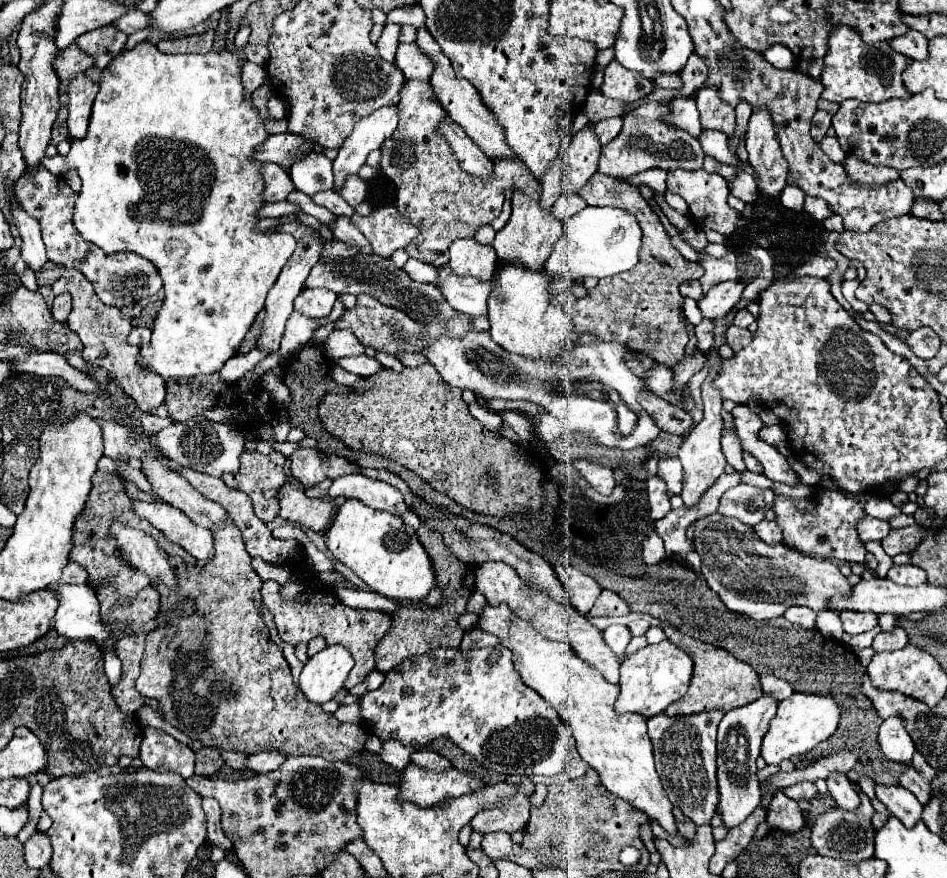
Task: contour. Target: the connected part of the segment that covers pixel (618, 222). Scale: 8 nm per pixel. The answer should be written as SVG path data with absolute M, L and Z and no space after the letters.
M587 206L575 214L561 238L555 242L555 248L545 262L545 272L553 278L563 278L567 282L581 282L583 278L607 278L625 270L631 270L639 260L641 248L641 228L627 210L621 208L593 208Z

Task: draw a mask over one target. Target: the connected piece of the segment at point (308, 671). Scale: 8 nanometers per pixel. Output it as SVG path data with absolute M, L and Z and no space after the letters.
M341 644L325 646L303 666L299 688L311 702L323 704L327 700L333 700L333 696L343 688L351 668L353 656L347 648Z

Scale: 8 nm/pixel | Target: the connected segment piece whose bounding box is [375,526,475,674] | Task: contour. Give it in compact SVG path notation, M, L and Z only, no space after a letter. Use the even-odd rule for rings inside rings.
M421 526L417 530L417 538L433 562L437 586L443 590L443 602L435 608L413 608L413 604L401 604L397 612L391 614L393 626L375 648L377 670L385 674L415 654L425 654L433 648L459 648L465 630L457 624L457 616L465 612L465 604L475 592L475 568L453 558L453 554L447 552L439 532L431 532L427 526Z

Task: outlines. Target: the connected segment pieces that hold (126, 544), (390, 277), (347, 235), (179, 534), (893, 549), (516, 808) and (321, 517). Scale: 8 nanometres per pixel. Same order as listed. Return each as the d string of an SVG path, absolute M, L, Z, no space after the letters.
M113 522L111 536L117 540L119 552L125 554L129 566L149 574L151 582L161 580L169 588L175 588L177 578L173 576L173 566L167 562L167 554L149 534L129 528L121 522Z
M351 256L351 258L337 258L337 260L323 260L317 262L305 282L307 288L327 288L335 294L373 294L381 304L399 308L407 312L417 322L447 322L455 318L459 312L445 300L441 290L435 284L419 284L405 276L405 270L397 268L393 262L379 258L379 256Z
M335 218L333 220L333 226L329 226L329 230L333 232L333 238L337 240L343 240L351 246L357 246L361 254L371 254L371 246L369 242L365 240L365 236L351 224L349 218Z
M133 500L131 508L139 518L145 518L153 528L163 532L169 542L185 548L195 560L207 560L213 554L213 534L193 524L181 510L143 500Z
M913 524L913 526L899 528L899 530L891 530L881 540L881 546L889 556L897 556L901 552L911 552L913 548L917 548L919 540L923 538L925 538L925 530L919 524Z
M527 778L521 780L519 784L521 784L521 792L509 804L477 814L471 820L471 826L481 834L499 832L499 830L513 834L513 832L523 830L529 820L529 796L533 794L535 786Z
M286 458L284 472L287 476L287 484L281 486L279 496L277 496L279 504L281 504L279 516L283 520L293 522L293 524L301 524L305 528L311 528L315 532L325 532L329 528L335 504L329 500L307 498L303 494L301 484L297 484L297 479L293 478L290 465L290 458Z

